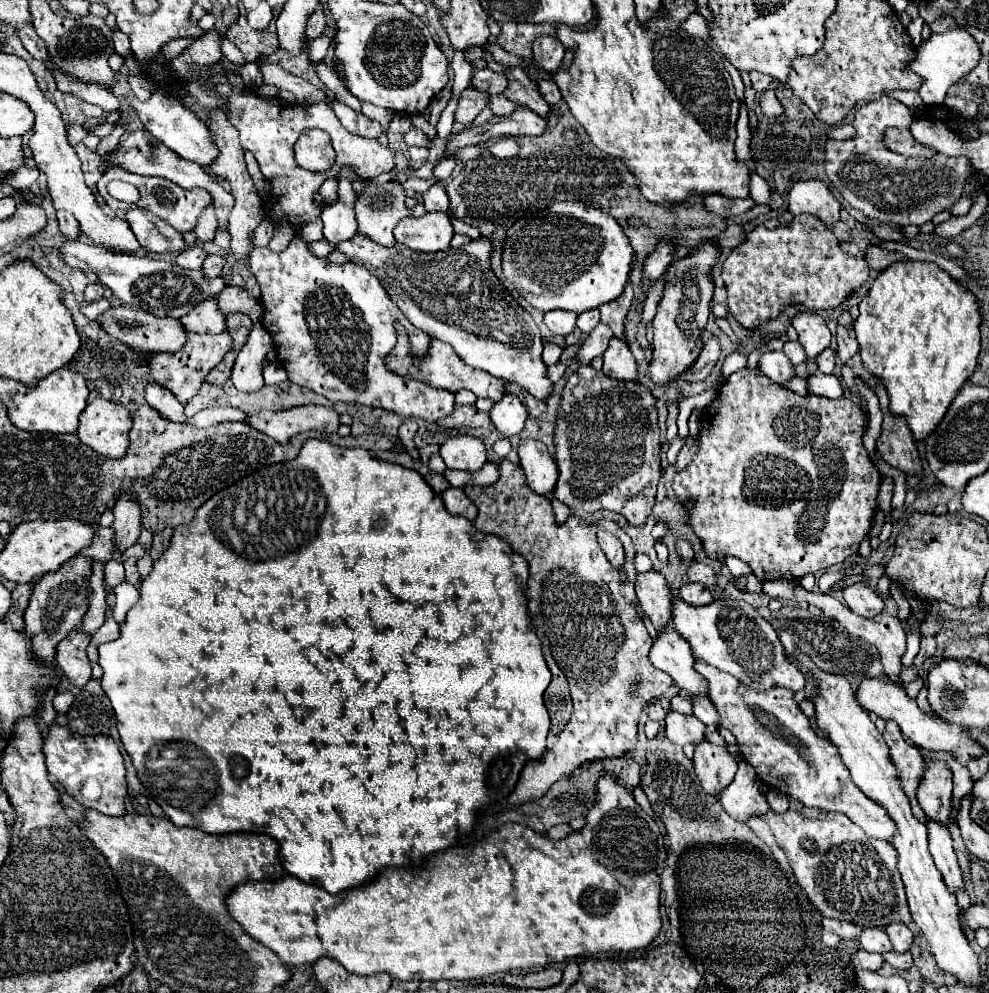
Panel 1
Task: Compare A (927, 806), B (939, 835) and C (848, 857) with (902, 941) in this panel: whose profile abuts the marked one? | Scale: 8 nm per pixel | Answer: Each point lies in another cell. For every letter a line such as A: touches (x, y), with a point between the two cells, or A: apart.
A: apart
B: apart
C: touches (894, 922)

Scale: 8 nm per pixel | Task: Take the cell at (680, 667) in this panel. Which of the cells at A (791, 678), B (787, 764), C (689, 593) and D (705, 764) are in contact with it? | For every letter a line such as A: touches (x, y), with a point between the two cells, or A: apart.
A: touches (685, 640)
B: touches (702, 676)
C: apart
D: apart

